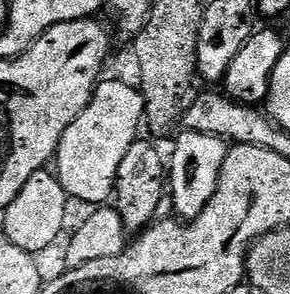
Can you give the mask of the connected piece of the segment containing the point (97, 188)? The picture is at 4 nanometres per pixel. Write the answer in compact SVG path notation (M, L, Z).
M105 78L97 83L88 108L66 129L56 150L54 174L73 200L104 205L113 198L116 190L118 165L126 157L126 149L134 145L141 134L140 123L145 122L144 96L135 86Z

